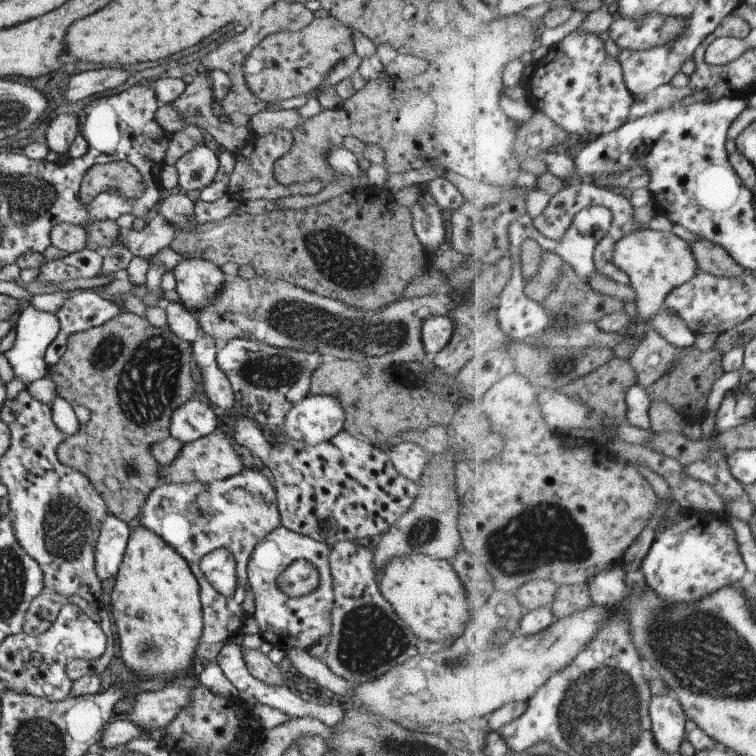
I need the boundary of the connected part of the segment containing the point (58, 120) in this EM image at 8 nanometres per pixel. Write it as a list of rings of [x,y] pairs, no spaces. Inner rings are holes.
[[[61,114],[52,119],[43,142],[50,151],[53,150],[64,159],[67,158],[78,133],[78,118],[69,114]]]

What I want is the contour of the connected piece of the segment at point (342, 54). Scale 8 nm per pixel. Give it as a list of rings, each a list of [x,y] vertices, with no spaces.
[[[336,17],[314,18],[299,31],[286,31],[267,36],[247,56],[243,72],[249,90],[267,102],[288,100],[316,89],[336,68],[336,64],[355,54],[352,29]]]

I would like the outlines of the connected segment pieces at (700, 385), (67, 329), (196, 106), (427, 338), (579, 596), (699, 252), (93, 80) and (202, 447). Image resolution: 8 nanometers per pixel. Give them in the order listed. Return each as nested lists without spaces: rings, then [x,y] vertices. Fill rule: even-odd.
[[[696,346],[687,347],[684,350],[681,361],[677,363],[673,371],[658,380],[656,384],[652,384],[650,388],[646,388],[646,392],[650,394],[653,402],[662,401],[672,404],[686,418],[686,425],[690,426],[690,424],[703,422],[707,397],[710,396],[712,384],[716,384],[727,370],[723,363],[725,356],[718,350],[701,351]]]
[[[92,289],[71,291],[64,306],[55,313],[60,330],[44,355],[48,367],[60,360],[70,335],[96,328],[116,318],[124,309],[122,304],[102,298]]]
[[[212,70],[195,75],[193,81],[186,85],[184,92],[173,102],[172,106],[181,114],[187,124],[193,124],[200,128],[213,139],[213,145],[218,149],[226,149],[231,153],[237,153],[250,139],[248,126],[234,126],[226,118],[219,116],[213,96]]]
[[[448,315],[429,318],[421,328],[421,339],[429,357],[438,354],[452,338],[455,326]]]
[[[589,583],[581,585],[561,585],[553,608],[558,620],[571,616],[593,606],[593,594]]]
[[[703,239],[692,243],[702,271],[719,277],[739,277],[746,275],[746,267],[742,266],[727,252],[726,247],[717,242]]]
[[[96,68],[90,72],[82,72],[70,80],[66,98],[76,102],[108,90],[116,90],[120,84],[128,80],[128,76],[130,74],[124,68]]]
[[[218,428],[205,437],[186,443],[180,449],[179,455],[159,472],[159,476],[164,478],[165,484],[198,481],[205,485],[234,476],[242,472],[244,464],[232,446],[231,440],[230,432]]]

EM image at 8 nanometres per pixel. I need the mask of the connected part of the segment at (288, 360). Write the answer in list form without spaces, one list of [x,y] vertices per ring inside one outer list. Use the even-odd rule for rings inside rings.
[[[232,339],[217,354],[217,365],[232,386],[238,412],[246,414],[260,426],[278,428],[290,409],[310,396],[314,371],[324,364],[318,351],[271,347],[252,339]]]

